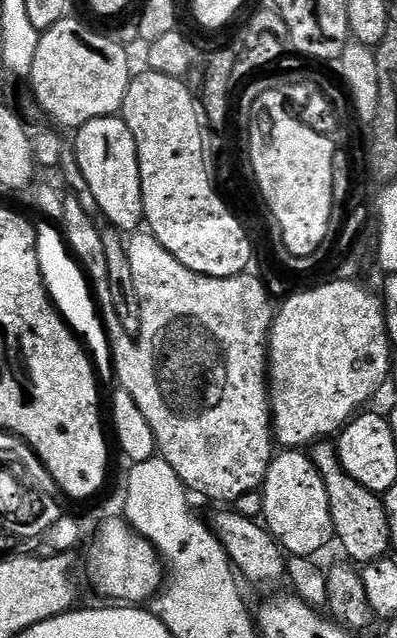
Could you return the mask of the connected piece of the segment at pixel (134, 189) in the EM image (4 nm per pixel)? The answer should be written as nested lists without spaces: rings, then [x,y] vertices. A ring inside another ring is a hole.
[[[122,117],[98,118],[78,127],[73,147],[77,164],[85,174],[86,183],[100,204],[100,212],[112,227],[120,232],[135,232],[140,229],[143,217],[141,176],[137,160],[137,144],[133,132],[123,123]]]

